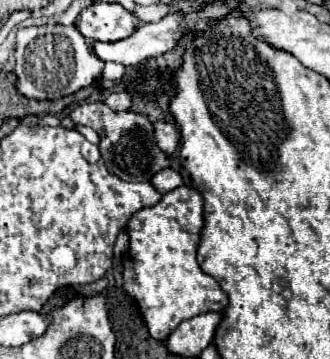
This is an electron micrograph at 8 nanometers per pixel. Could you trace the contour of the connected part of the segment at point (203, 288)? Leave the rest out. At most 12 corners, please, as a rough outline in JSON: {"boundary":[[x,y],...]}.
{"boundary":[[182,185],[128,221],[122,287],[166,341],[228,295],[196,261],[200,193]]}

